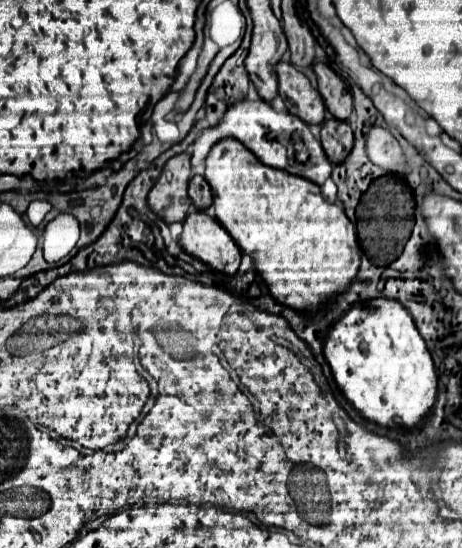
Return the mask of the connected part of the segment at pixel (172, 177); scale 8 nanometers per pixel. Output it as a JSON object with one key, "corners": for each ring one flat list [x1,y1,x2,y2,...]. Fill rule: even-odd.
{"corners":[[180,153,172,157,162,173,160,179,154,183,152,191,148,193,148,207,164,221,176,223,184,221,192,209,188,199,188,181,190,181,190,155]]}

